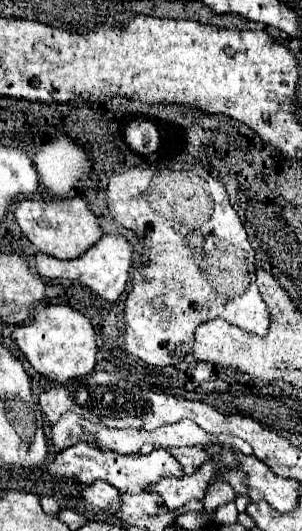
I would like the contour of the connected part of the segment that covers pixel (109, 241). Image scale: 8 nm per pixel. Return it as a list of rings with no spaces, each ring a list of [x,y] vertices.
[[[104,234],[94,248],[90,248],[88,252],[84,252],[80,258],[74,258],[74,260],[58,260],[48,254],[36,254],[36,268],[42,278],[50,278],[50,280],[58,280],[58,282],[78,280],[84,286],[92,288],[104,300],[114,302],[126,290],[126,284],[130,278],[132,256],[134,256],[134,246],[126,236]]]

